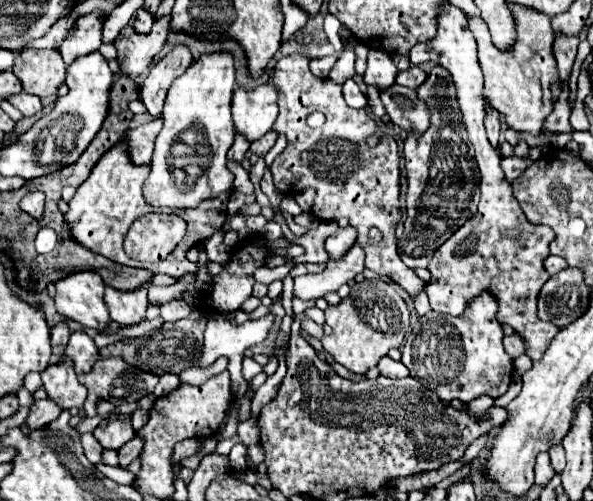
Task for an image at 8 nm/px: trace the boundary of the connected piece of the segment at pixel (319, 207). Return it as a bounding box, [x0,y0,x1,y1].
[271,54,425,298]

